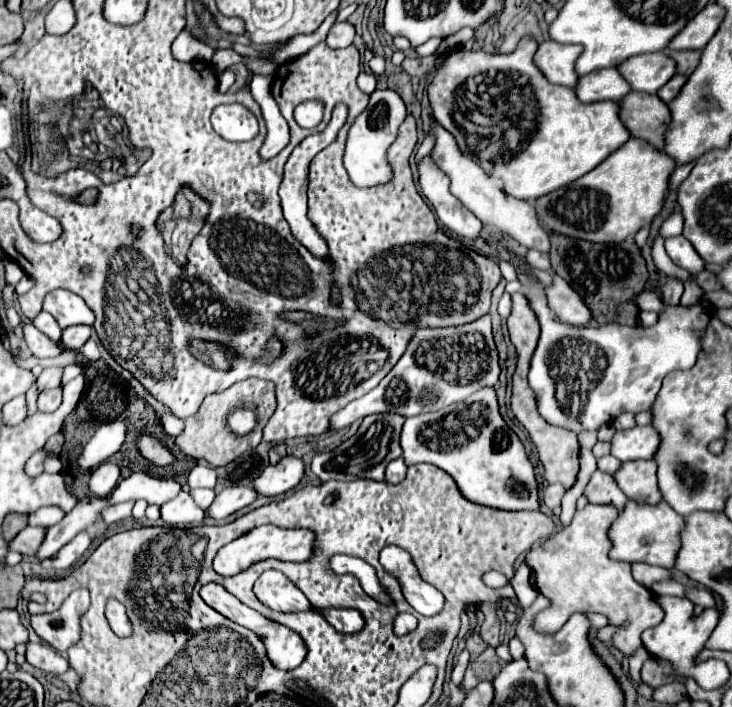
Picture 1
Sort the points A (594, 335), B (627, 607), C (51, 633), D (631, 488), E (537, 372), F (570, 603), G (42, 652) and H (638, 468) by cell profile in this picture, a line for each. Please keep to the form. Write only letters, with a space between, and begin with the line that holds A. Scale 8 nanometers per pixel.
A E
B F
C
D H
G

